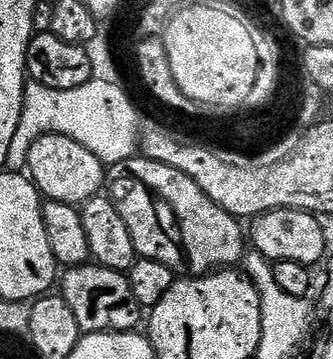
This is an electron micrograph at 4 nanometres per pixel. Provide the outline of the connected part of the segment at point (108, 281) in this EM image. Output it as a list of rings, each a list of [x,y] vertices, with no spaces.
[[[87,263],[71,267],[64,274],[60,281],[60,294],[73,310],[83,334],[98,331],[133,331],[138,327],[139,321],[141,324],[144,317],[143,308],[134,297],[134,291],[123,272],[106,269],[97,263]]]

